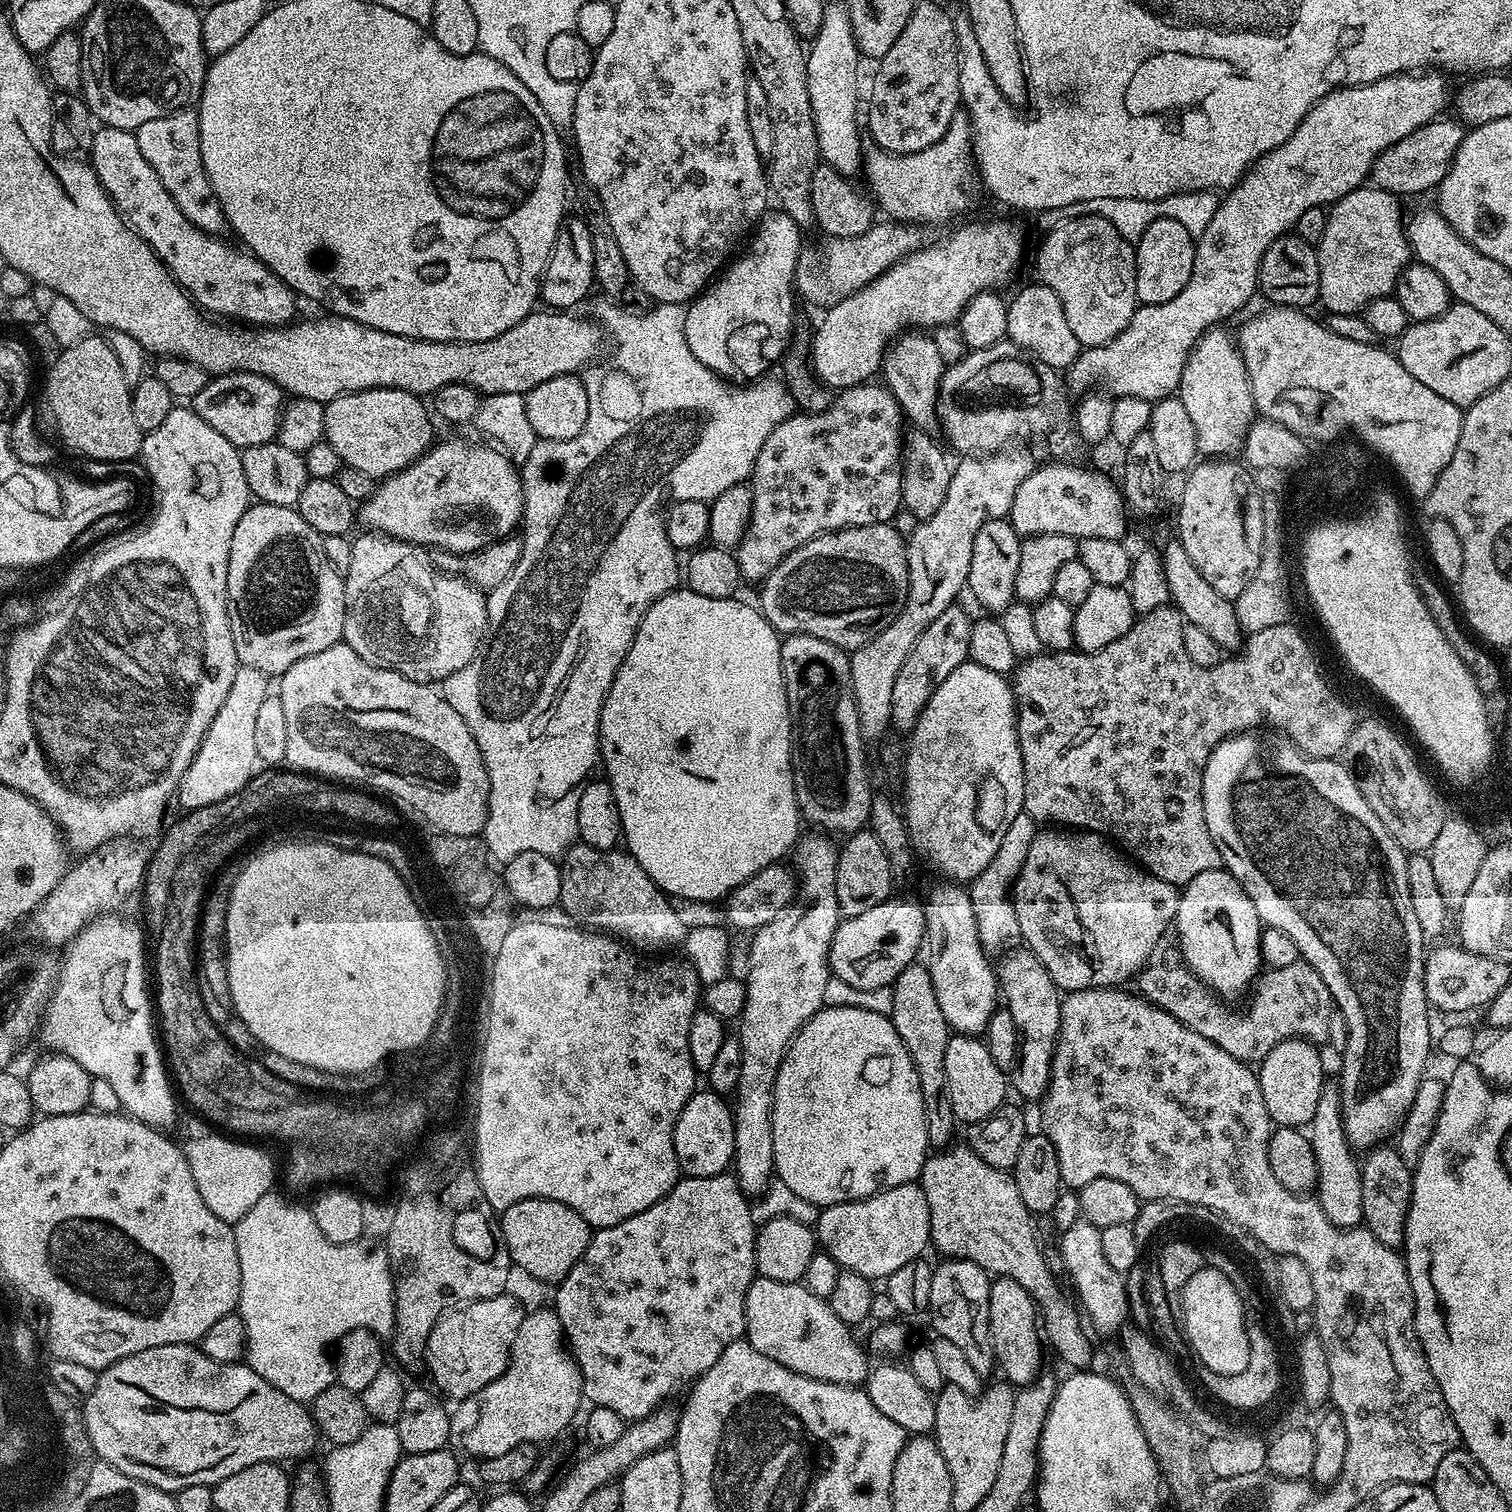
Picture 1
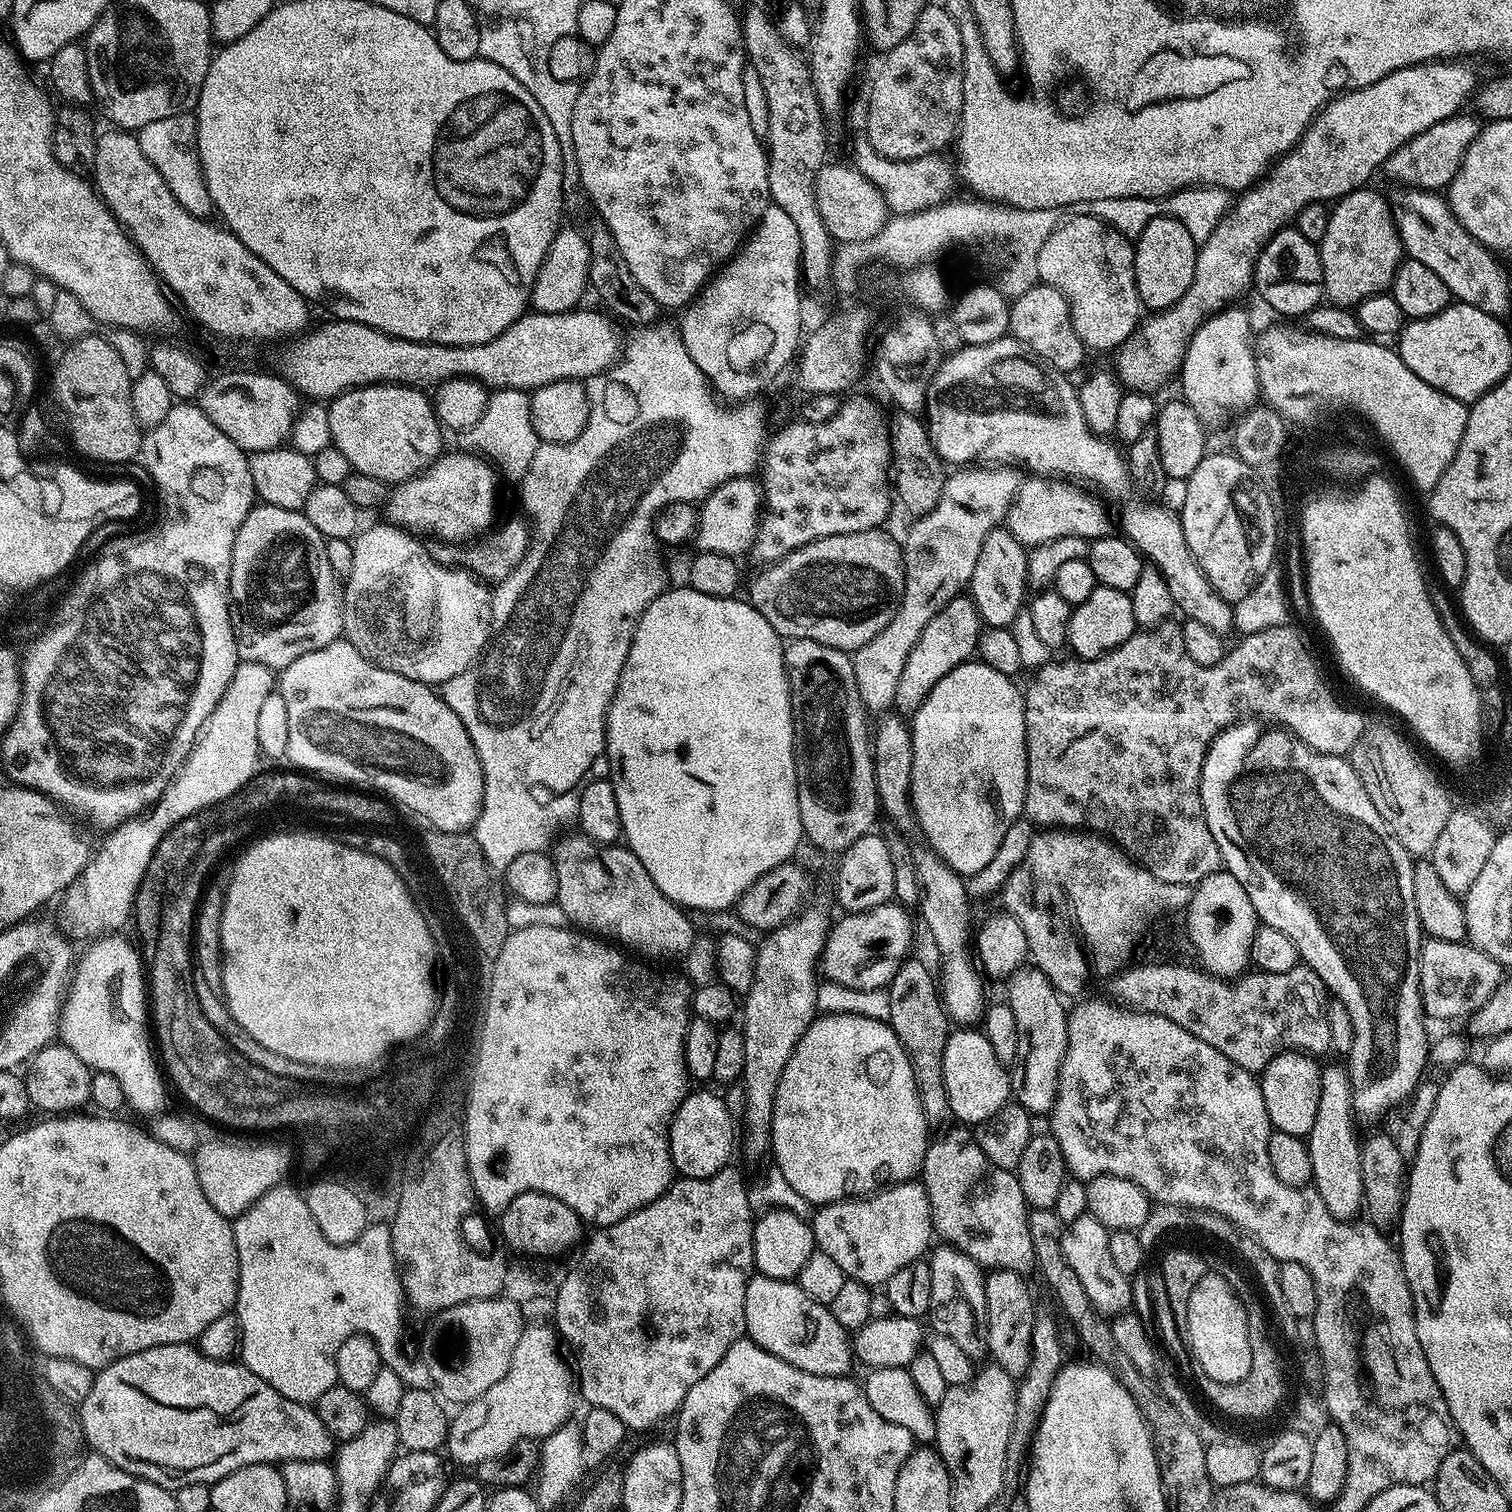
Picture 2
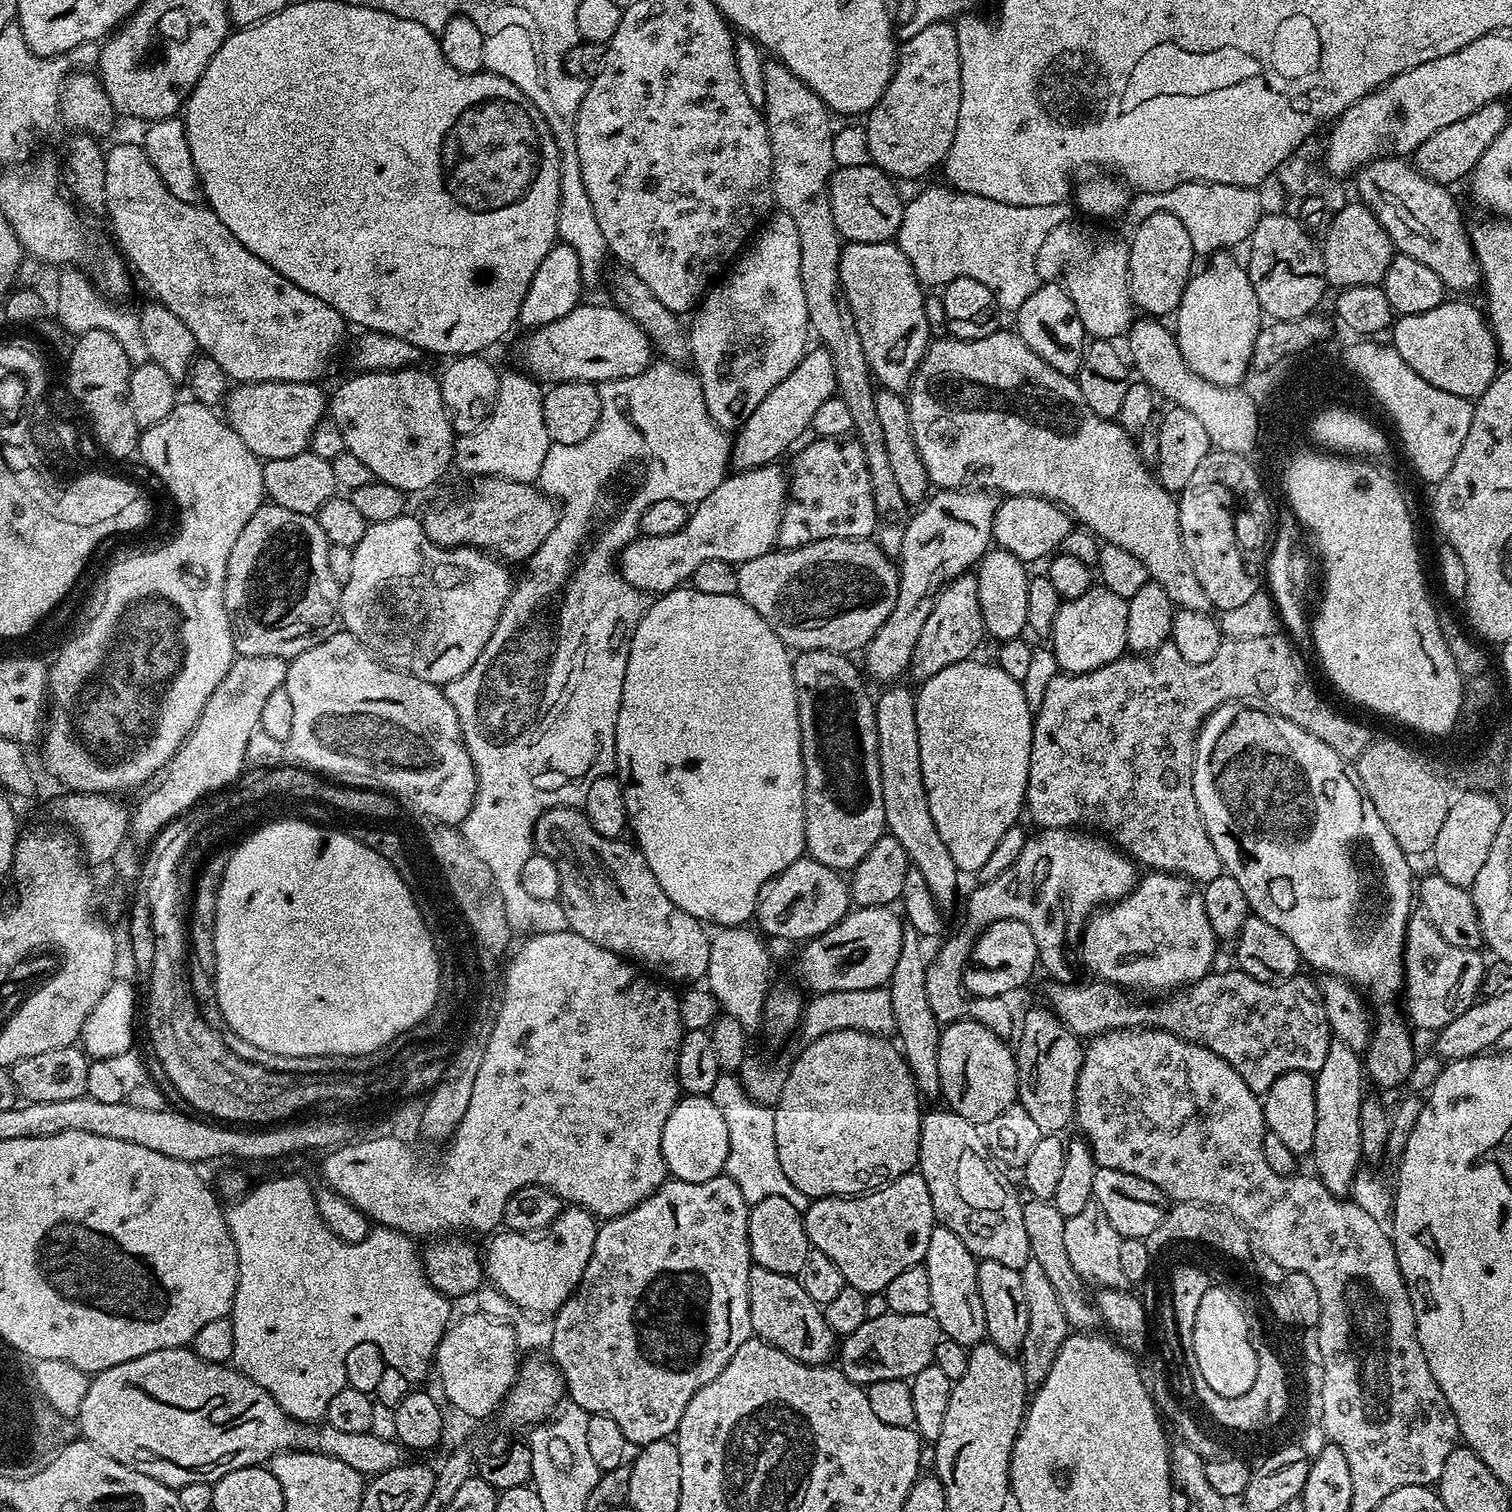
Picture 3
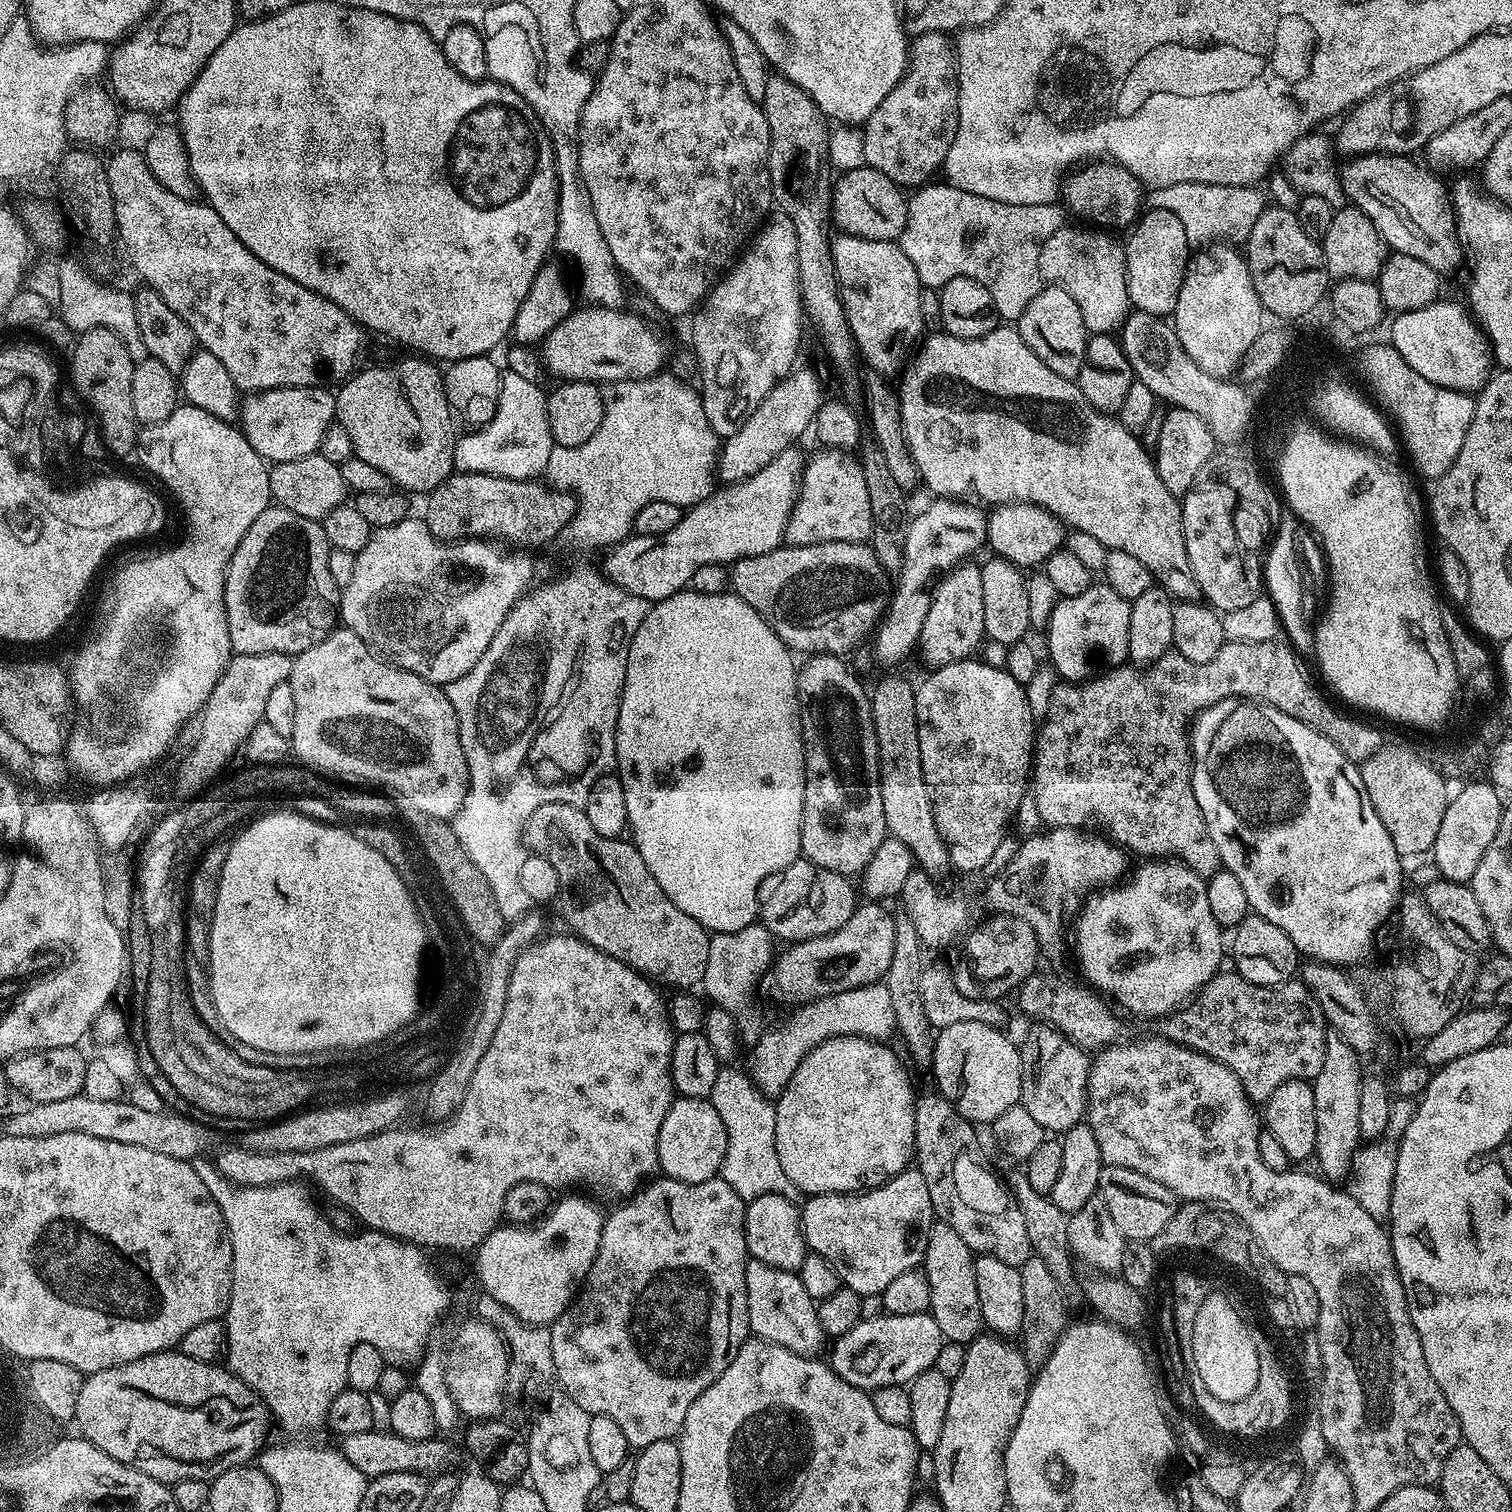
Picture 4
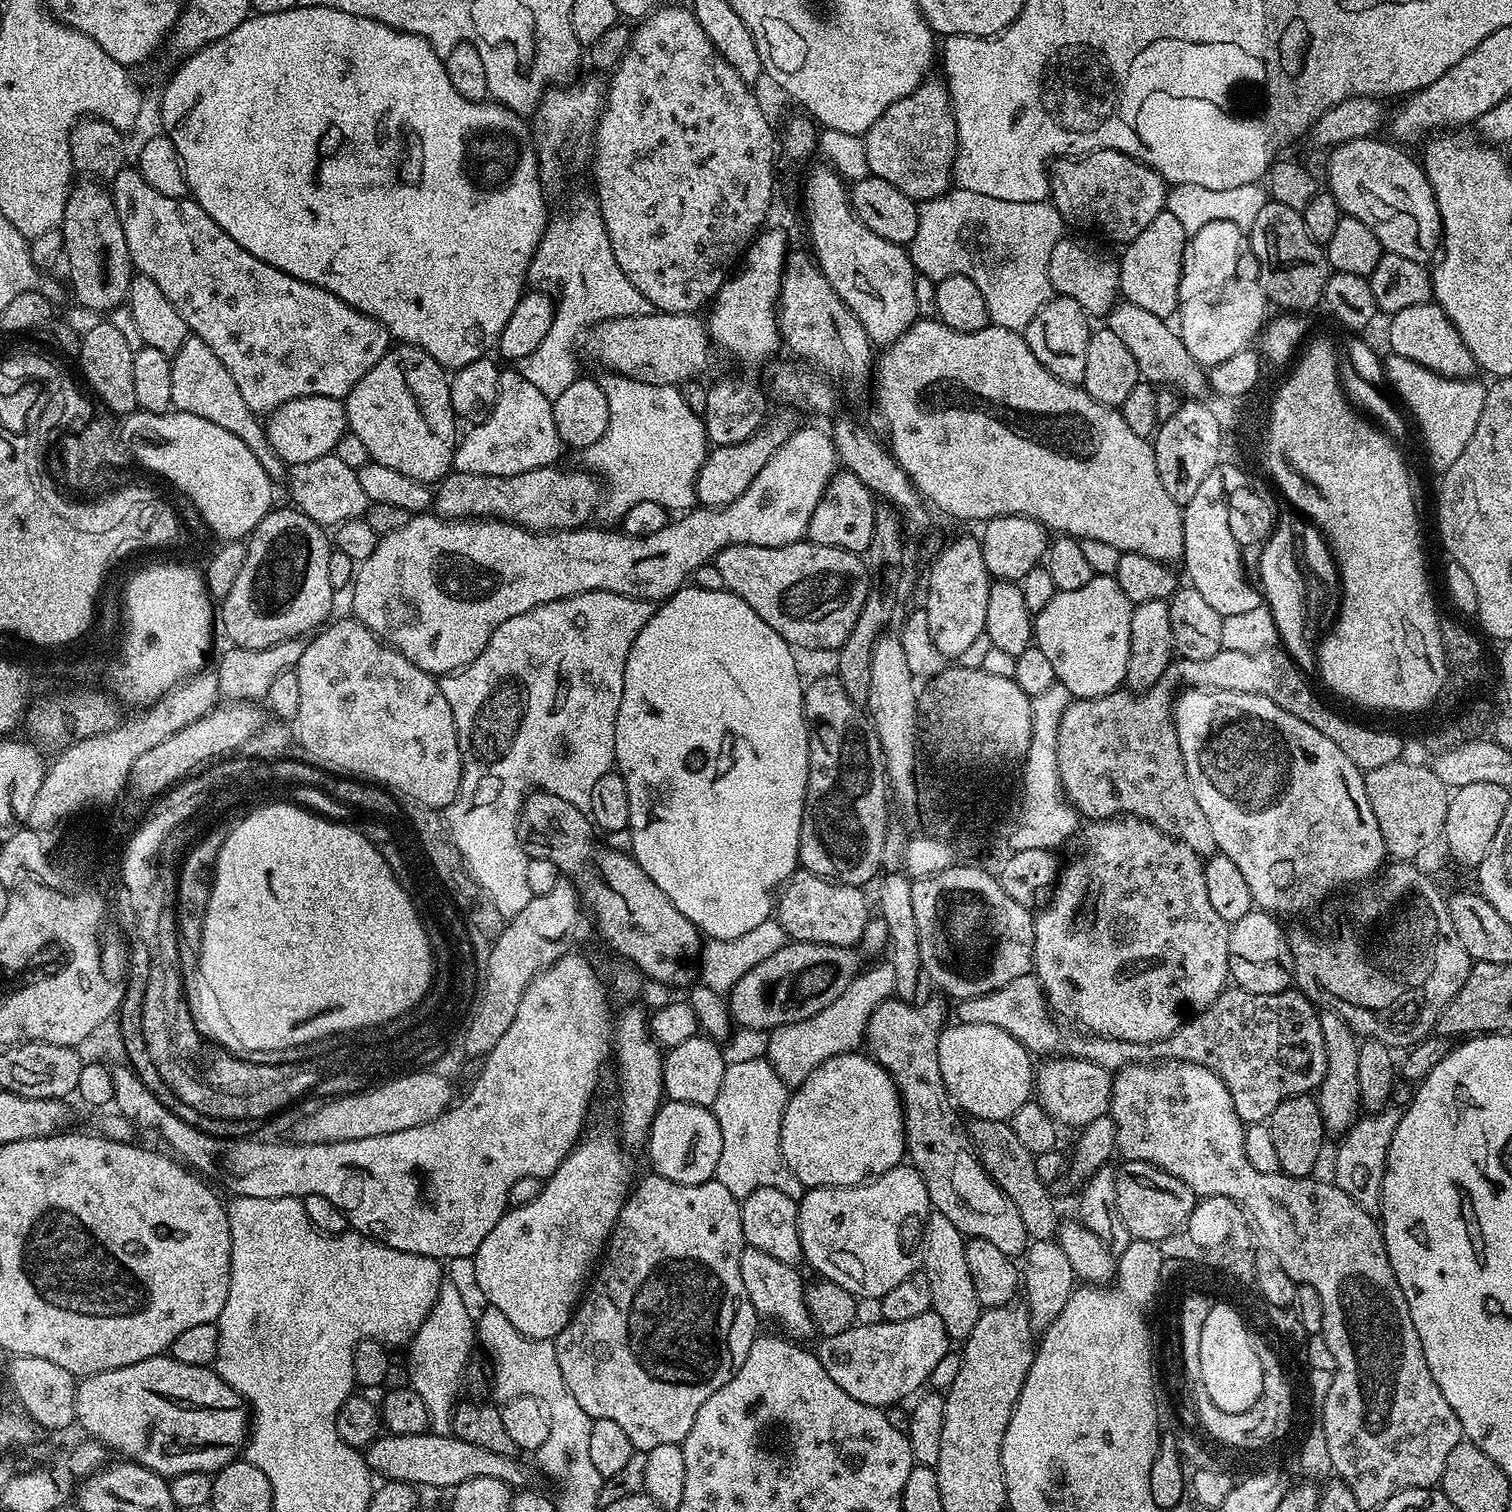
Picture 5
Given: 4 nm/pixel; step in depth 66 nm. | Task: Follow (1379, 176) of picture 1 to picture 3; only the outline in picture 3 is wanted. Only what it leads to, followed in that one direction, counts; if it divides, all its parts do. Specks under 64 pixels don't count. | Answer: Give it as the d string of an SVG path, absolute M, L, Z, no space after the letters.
M1503 99L1492 100L1486 106L1482 106L1477 112L1466 114L1466 118L1458 118L1451 126L1442 126L1438 134L1430 134L1422 146L1418 146L1414 153L1414 167L1422 175L1434 182L1445 186L1452 186L1455 180L1460 180L1469 175L1475 168L1478 158L1486 154L1486 146L1502 134L1502 130L1510 123L1508 108Z

